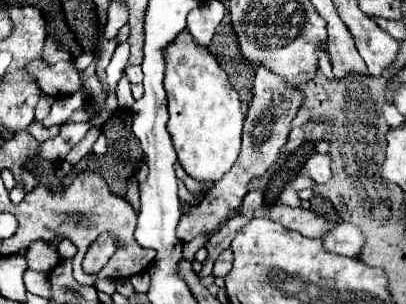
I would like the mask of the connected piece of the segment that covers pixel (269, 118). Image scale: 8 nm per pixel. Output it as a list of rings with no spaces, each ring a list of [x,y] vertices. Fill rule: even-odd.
[[[265,69],[257,71],[255,87],[253,87],[253,101],[251,101],[247,117],[245,117],[243,147],[241,147],[239,159],[235,161],[233,169],[223,175],[223,179],[213,183],[213,187],[199,199],[199,203],[187,205],[187,211],[181,215],[181,223],[177,229],[179,239],[187,241],[187,239],[195,237],[197,231],[211,233],[211,231],[219,229],[227,221],[227,217],[241,207],[241,203],[247,195],[249,181],[265,175],[265,171],[279,159],[281,147],[287,141],[287,135],[291,131],[291,121],[295,119],[301,101],[303,101],[303,97],[295,87],[285,85],[277,75],[273,75]],[[197,221],[199,221],[199,229],[197,229]],[[185,223],[187,223],[187,231],[183,229]],[[191,225],[193,225],[193,229],[191,229]]]

